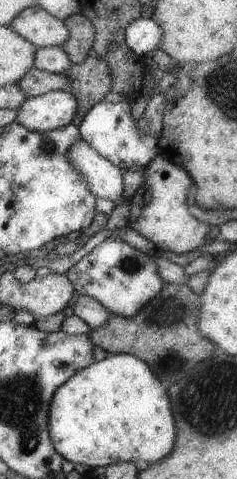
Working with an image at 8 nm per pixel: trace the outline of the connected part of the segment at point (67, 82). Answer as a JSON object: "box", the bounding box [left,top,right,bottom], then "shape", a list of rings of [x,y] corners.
{"box":[19,66,72,97],"shape":[[[37,66],[25,75],[19,85],[28,97],[38,97],[51,91],[72,90],[71,79],[67,73],[47,72]]]}

